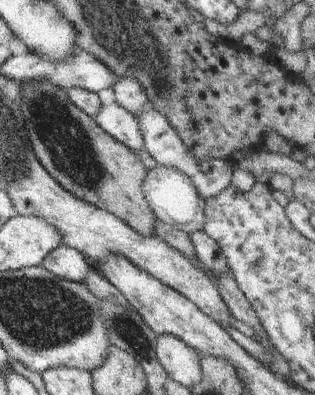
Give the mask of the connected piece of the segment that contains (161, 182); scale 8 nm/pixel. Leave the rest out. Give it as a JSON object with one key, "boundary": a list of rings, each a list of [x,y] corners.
{"boundary":[[[157,165],[153,170],[147,172],[147,177],[143,182],[143,193],[151,211],[155,217],[168,224],[193,224],[193,230],[202,231],[205,224],[205,201],[193,186],[192,181],[172,167]]]}

